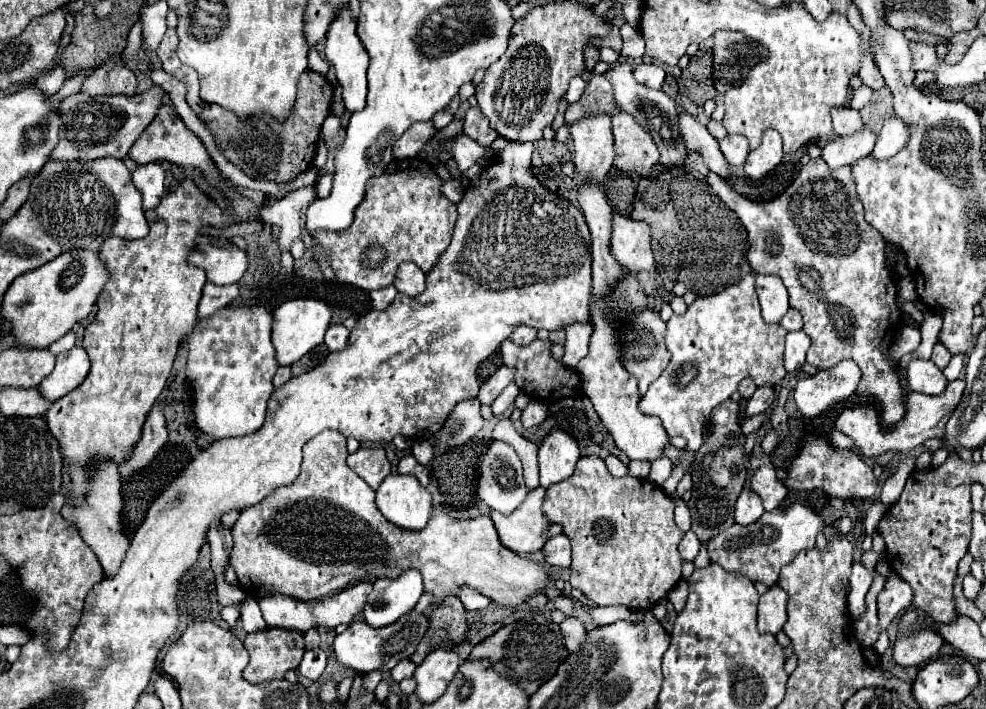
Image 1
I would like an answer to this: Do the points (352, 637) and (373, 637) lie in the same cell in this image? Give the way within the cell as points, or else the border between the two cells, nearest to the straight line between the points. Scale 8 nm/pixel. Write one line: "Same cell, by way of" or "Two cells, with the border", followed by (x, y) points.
Same cell, by way of (366, 647)

